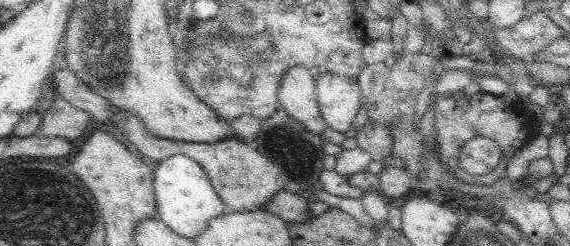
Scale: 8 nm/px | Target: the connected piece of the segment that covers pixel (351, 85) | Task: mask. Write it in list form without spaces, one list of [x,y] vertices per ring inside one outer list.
[[[334,72],[315,79],[316,101],[328,128],[345,133],[362,104],[356,77],[349,78]]]

